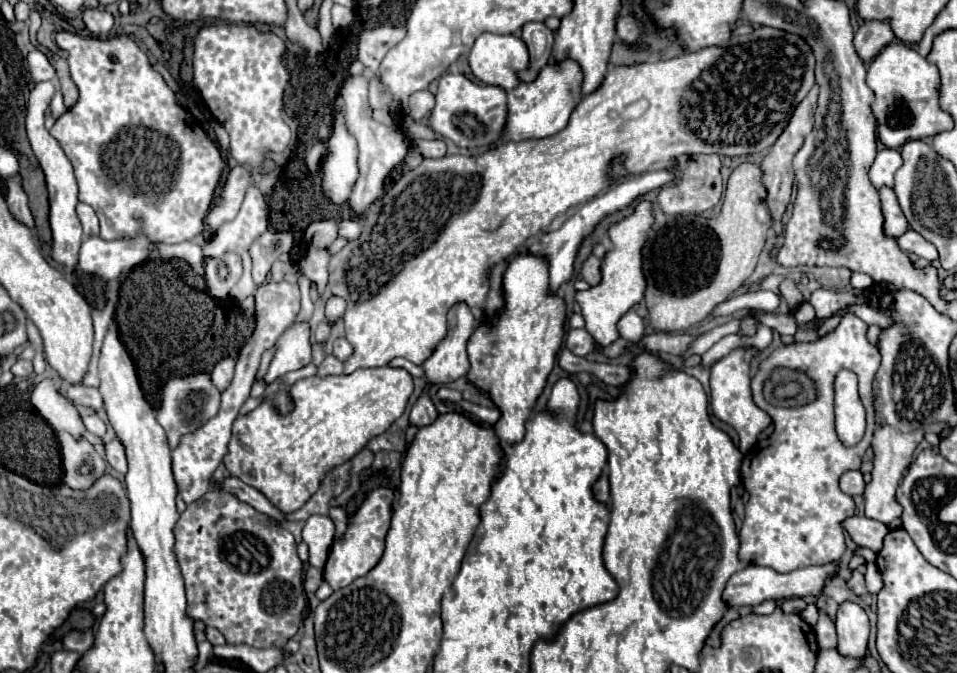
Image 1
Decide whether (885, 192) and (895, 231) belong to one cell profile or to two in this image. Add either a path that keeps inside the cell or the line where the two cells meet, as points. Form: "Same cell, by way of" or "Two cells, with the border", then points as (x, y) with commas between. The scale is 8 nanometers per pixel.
Same cell, by way of (889, 212)

